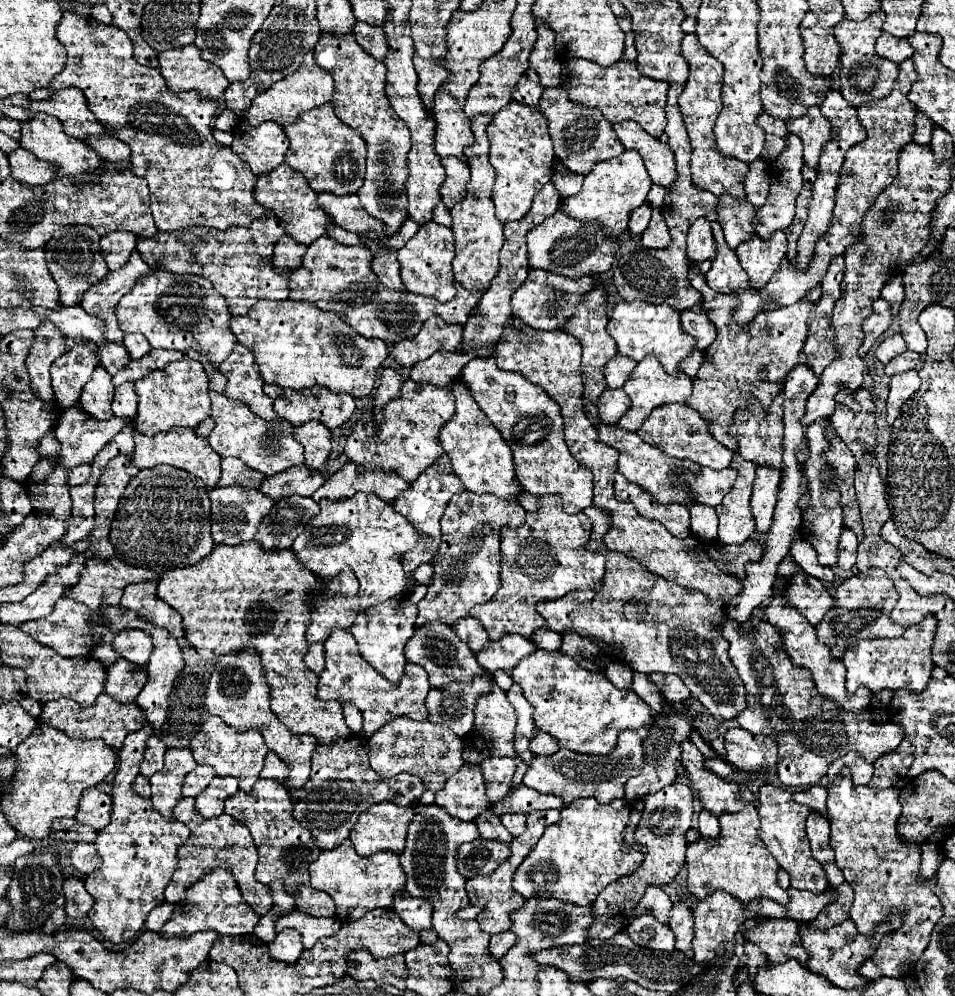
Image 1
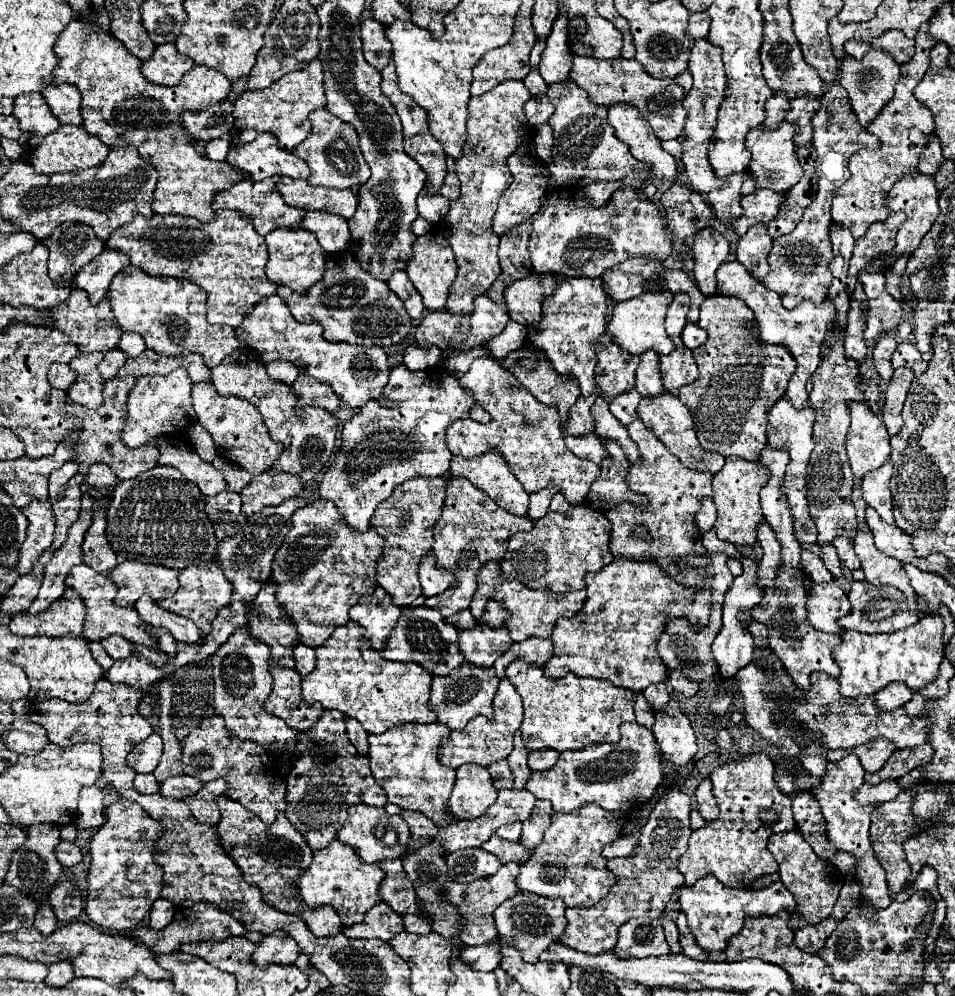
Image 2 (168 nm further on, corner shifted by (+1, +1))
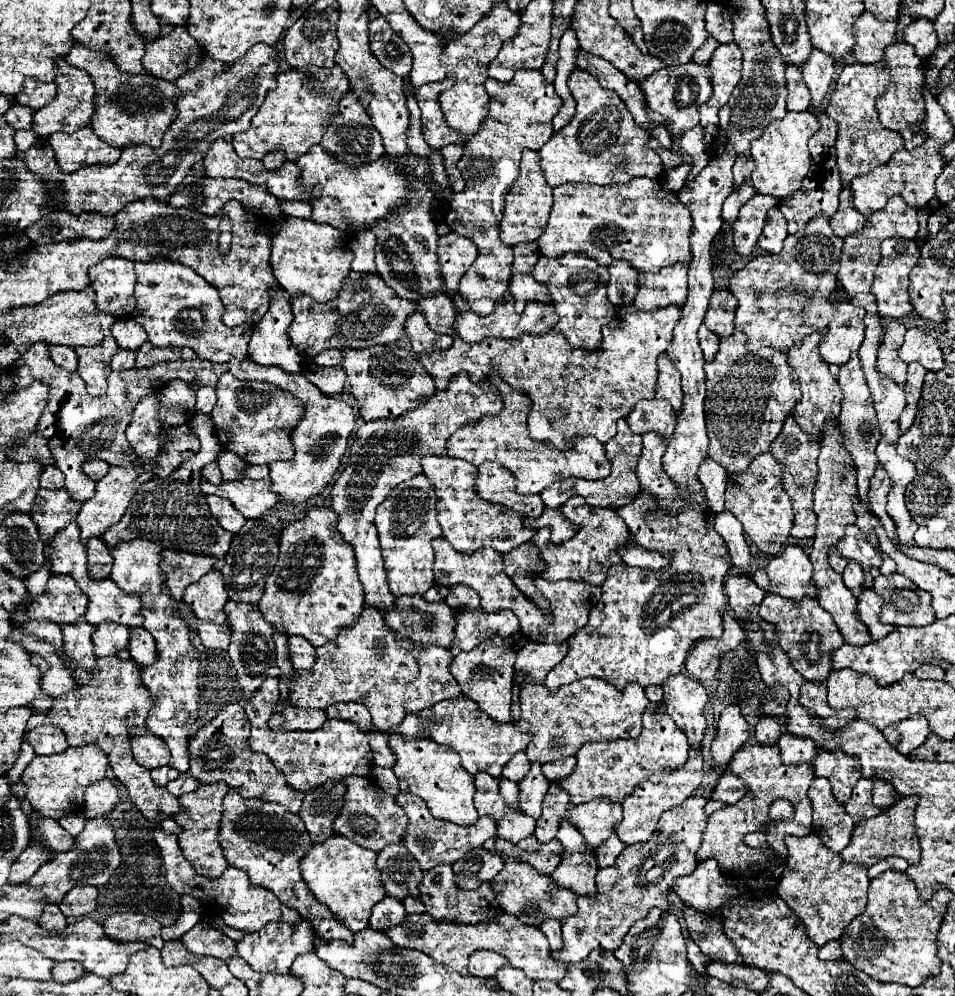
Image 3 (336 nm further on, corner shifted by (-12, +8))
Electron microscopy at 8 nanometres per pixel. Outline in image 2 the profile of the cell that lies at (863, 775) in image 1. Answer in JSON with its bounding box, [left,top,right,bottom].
[854,740,894,774]

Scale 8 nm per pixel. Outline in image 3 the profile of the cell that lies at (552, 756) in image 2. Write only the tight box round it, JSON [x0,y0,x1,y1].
[543,757,575,783]

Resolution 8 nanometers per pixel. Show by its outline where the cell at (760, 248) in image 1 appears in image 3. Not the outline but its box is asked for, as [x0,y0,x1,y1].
[759,207,787,253]

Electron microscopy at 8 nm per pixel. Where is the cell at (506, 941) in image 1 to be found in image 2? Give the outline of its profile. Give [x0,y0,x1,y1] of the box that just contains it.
[460,942,502,972]

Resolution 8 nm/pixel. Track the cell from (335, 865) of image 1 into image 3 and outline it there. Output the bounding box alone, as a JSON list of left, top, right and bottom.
[301,835,385,931]

